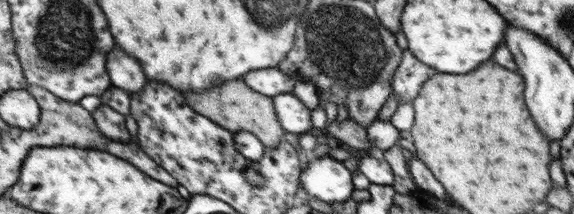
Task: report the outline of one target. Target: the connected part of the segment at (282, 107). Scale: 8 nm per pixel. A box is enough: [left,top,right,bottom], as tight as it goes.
[273,93,311,133]

